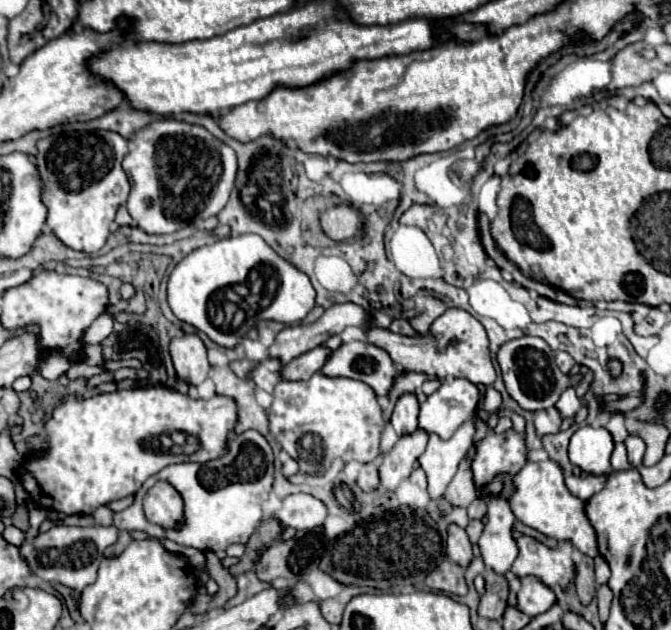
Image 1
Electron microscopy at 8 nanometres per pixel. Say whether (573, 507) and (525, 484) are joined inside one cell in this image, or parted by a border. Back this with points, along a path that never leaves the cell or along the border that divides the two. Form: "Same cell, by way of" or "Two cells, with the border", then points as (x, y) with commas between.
Same cell, by way of (528, 483)

